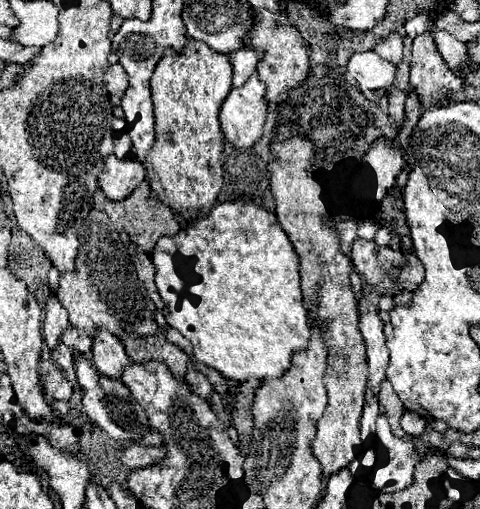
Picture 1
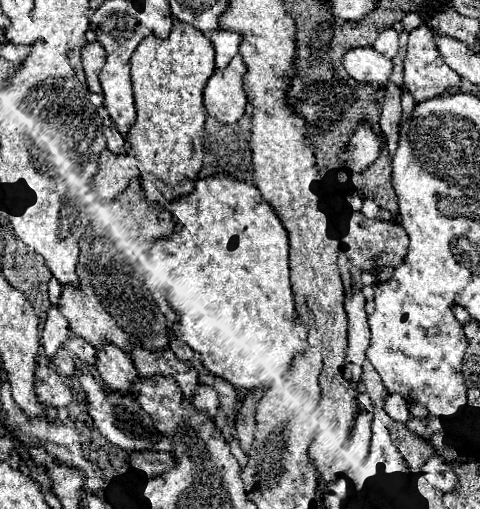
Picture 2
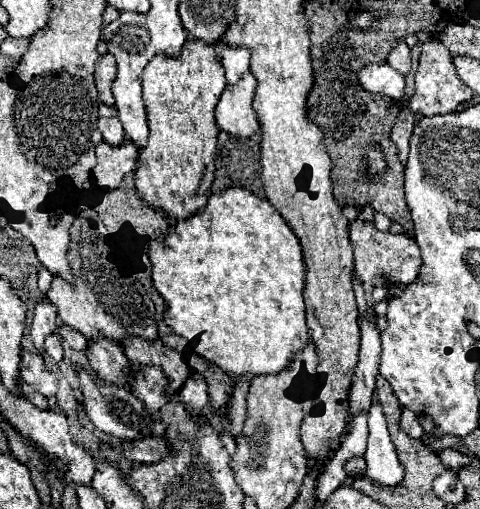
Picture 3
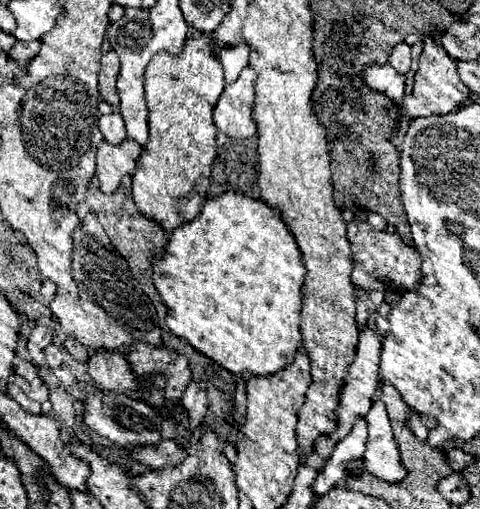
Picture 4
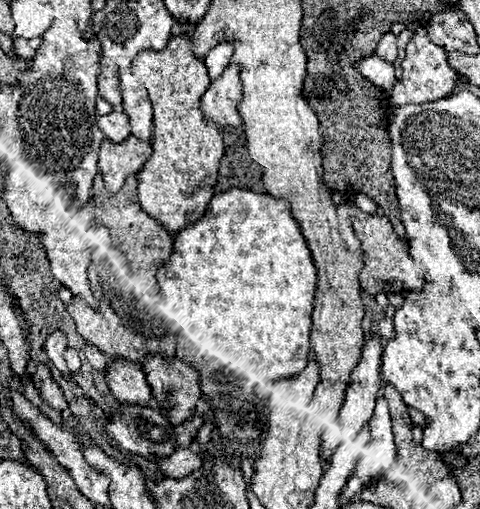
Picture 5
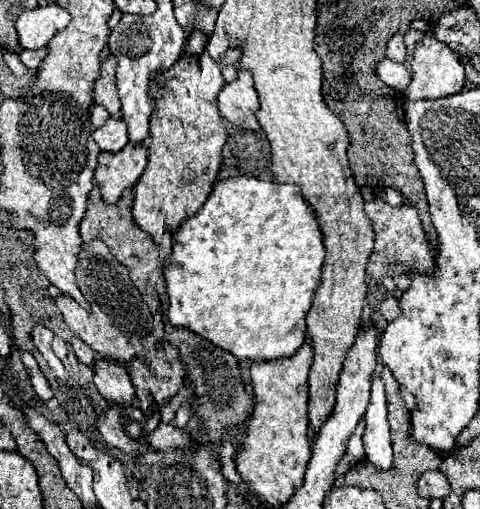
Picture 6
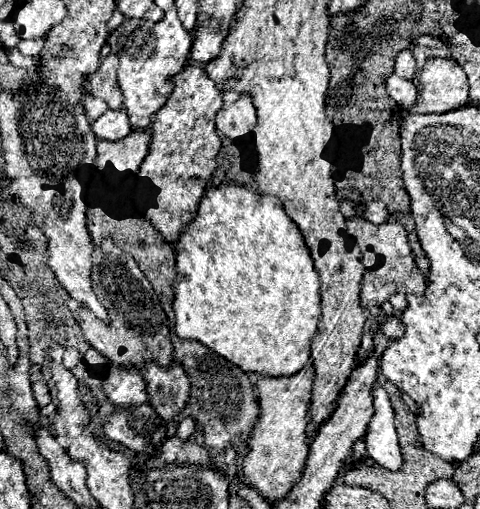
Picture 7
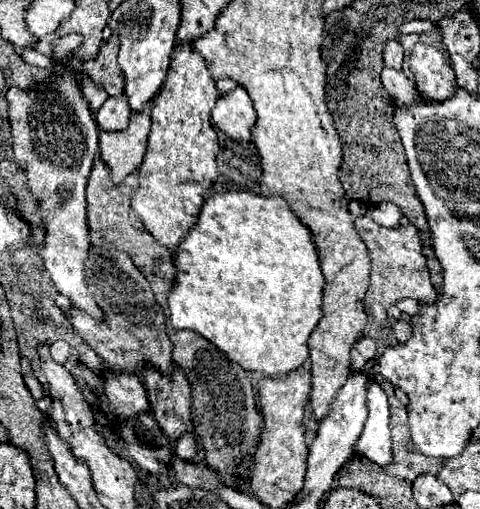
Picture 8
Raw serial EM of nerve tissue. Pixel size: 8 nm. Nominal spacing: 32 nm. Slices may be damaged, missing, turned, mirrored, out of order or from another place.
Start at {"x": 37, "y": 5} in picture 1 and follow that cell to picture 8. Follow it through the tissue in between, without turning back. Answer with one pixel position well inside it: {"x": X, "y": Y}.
{"x": 44, "y": 17}

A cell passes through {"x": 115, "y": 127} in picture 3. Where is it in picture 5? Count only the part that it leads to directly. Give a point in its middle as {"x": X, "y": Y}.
{"x": 116, "y": 127}

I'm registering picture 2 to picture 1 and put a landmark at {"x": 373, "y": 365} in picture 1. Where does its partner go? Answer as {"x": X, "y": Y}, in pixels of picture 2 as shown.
{"x": 353, "y": 342}

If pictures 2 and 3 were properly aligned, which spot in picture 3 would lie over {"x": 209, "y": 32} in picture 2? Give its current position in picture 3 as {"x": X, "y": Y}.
{"x": 221, "y": 46}

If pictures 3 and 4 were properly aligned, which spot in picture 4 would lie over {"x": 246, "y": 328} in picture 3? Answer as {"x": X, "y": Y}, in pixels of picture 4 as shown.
{"x": 242, "y": 326}

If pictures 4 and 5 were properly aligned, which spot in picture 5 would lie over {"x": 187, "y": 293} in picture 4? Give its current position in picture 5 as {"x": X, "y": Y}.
{"x": 190, "y": 294}

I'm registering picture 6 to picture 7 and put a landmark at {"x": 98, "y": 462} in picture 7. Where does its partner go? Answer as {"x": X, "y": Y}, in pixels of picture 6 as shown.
{"x": 101, "y": 467}

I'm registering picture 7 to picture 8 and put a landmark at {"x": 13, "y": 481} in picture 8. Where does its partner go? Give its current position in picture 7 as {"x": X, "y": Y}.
{"x": 8, "y": 488}

